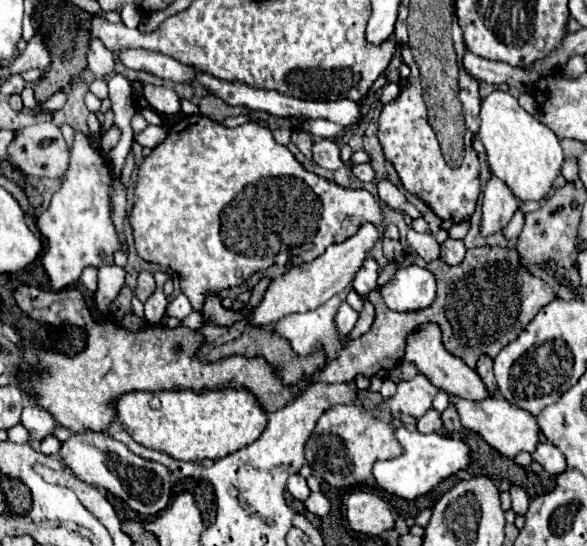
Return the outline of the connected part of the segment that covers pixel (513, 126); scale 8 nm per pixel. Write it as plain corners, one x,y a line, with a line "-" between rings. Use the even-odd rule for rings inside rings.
494,90
482,100
478,138
484,144
486,162
492,174
504,180
510,192
522,202
544,200
562,174
564,152
560,148
560,140
546,124
520,108
518,100
508,92

